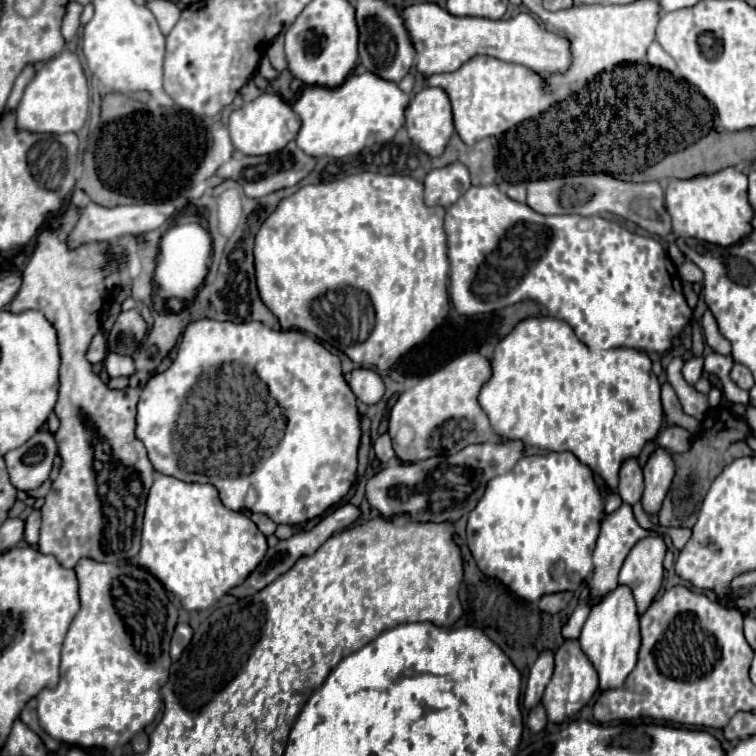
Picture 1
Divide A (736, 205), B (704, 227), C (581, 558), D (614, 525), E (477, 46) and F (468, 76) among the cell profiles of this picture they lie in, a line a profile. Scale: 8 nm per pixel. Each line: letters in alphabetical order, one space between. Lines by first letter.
A B
C
D
E
F

